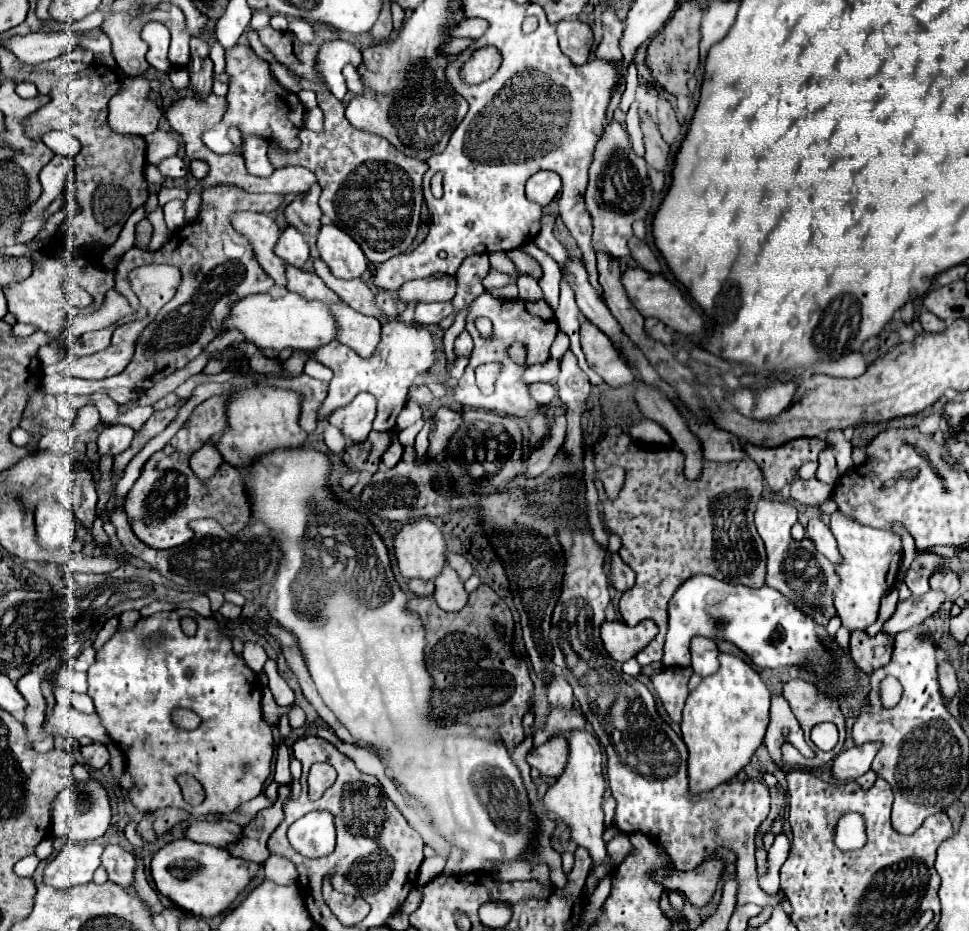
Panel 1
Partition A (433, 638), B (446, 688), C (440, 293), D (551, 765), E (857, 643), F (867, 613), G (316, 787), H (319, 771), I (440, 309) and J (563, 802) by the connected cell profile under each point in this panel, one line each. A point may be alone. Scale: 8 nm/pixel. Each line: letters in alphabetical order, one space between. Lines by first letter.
A B
C
D
E
F
G H
I
J

